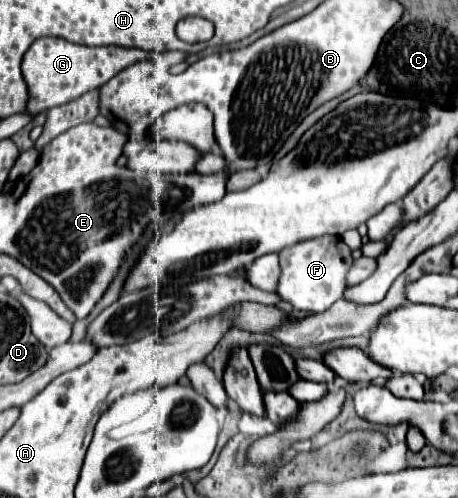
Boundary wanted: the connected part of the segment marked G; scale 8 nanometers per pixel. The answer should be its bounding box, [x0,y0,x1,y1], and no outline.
[22,38,186,100]

